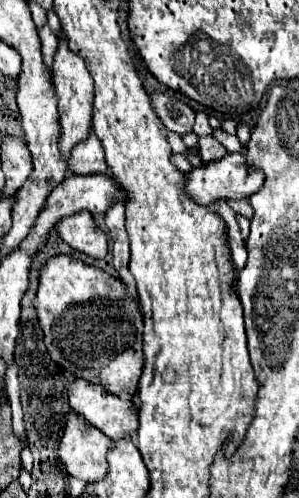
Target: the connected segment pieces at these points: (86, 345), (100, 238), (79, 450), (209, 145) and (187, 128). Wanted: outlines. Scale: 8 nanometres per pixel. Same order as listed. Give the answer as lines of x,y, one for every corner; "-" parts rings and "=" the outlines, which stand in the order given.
55,256
51,258
49,262
45,262
45,270
41,270
41,286
39,286
39,292
37,292
37,298
35,298
35,306
37,306
37,316
39,316
39,322
41,322
41,330
45,334
45,346
47,346
47,352
49,356
53,358
55,364
59,364
61,368
65,368
67,372
71,372
75,378
83,378
91,384
101,384
105,386
105,390
109,394
115,394
119,396
121,400
131,400
135,394
137,394
137,384
139,384
139,378
141,378
141,372
143,372
143,364
145,364
145,358
143,358
143,338
141,338
141,330
143,330
143,312
141,312
141,306
137,300
133,300
129,294
127,294
127,288
123,286
121,280
105,274
103,270
95,268
95,266
87,266
85,262
77,260
77,258
71,258
71,256
=
83,210
79,214
67,216
57,224
55,230
73,250
79,250
97,260
107,256
107,236
93,222
91,212
=
67,414
67,426
59,440
59,460
63,462
67,474
83,480
83,482
99,482
107,476
109,464
107,464
107,452
113,448
113,442
105,438
97,428
89,426
85,418
79,414
=
201,136
199,138
199,154
201,154
201,160
207,164
207,162
221,160
227,154
227,150
213,136
=
171,90
153,92
153,108
167,130
179,136
193,132
195,112
185,104
185,100
179,94
173,94

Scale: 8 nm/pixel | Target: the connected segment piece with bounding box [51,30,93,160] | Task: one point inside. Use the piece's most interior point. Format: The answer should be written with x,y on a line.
74,87

